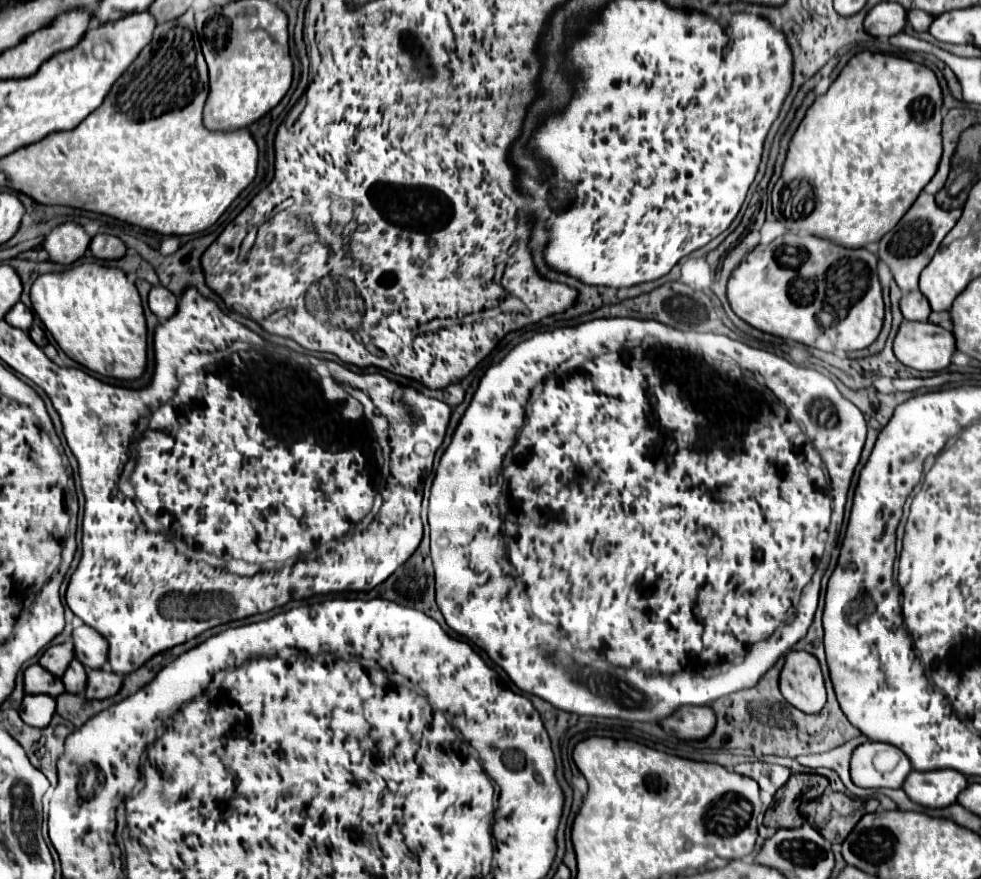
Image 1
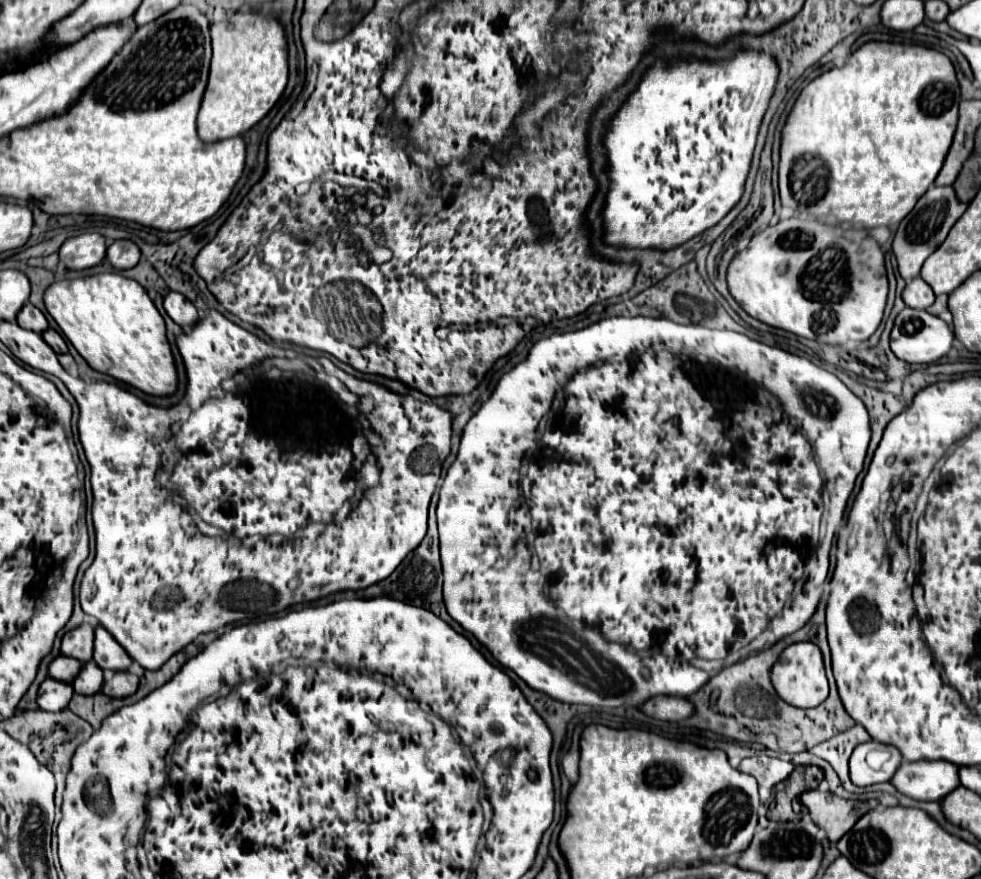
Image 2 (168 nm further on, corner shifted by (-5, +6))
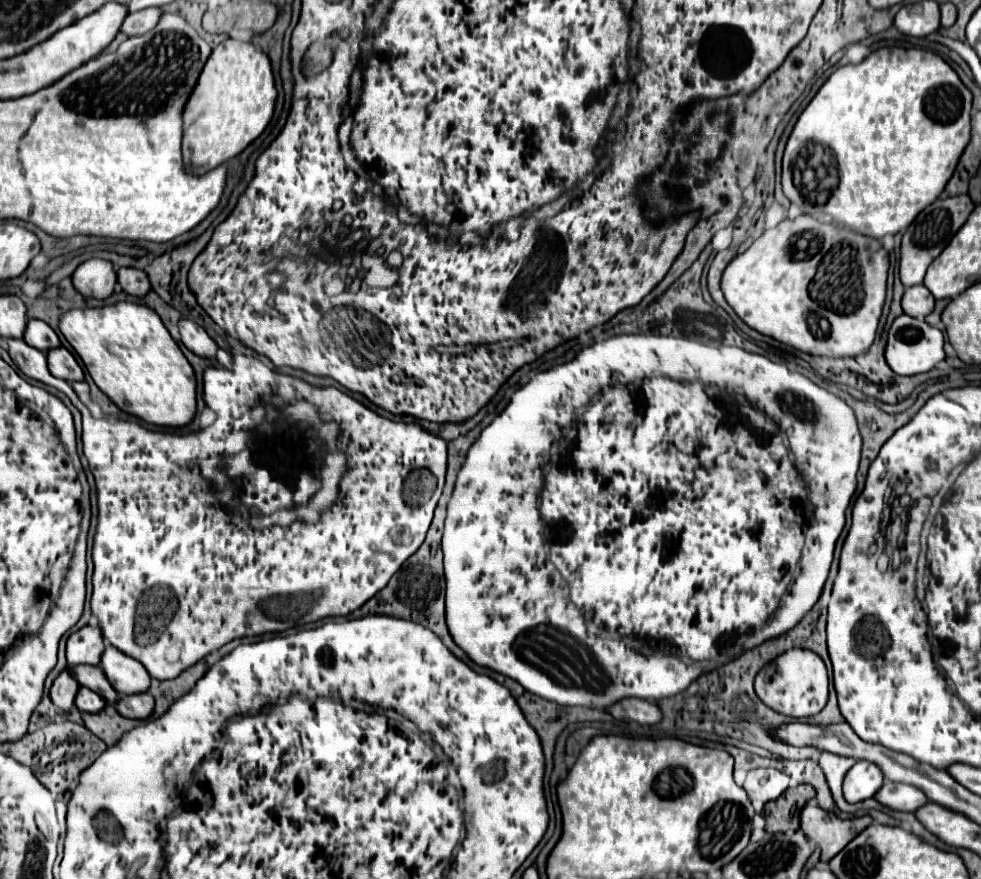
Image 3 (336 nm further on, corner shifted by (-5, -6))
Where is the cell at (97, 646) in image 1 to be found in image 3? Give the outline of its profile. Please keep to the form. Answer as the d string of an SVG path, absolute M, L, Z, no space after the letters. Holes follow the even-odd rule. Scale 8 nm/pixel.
M106 644L100 666L110 684L122 694L140 694L150 688L152 678L146 668L138 660L116 650L112 644Z

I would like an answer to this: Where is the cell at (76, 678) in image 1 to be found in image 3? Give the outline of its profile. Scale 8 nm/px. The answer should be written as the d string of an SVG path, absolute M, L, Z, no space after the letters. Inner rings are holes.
M84 686L78 690L74 704L80 712L92 712L92 714L100 712L106 706L106 702L96 692L92 692L90 688L84 688Z

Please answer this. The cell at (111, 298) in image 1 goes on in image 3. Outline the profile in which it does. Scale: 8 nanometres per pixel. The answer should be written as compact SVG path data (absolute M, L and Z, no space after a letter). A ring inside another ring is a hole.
M118 302L104 308L70 310L60 318L60 332L72 344L72 348L82 358L86 370L90 372L96 386L126 414L132 414L154 426L182 428L190 424L196 416L196 376L182 354L180 346L174 342L160 316L150 308L134 302Z

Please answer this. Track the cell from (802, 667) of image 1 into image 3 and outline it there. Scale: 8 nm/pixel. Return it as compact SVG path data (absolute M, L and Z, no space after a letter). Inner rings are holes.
M790 648L776 656L770 664L766 664L754 682L754 690L764 704L784 716L792 718L808 718L818 714L828 700L828 674L822 658L812 650Z

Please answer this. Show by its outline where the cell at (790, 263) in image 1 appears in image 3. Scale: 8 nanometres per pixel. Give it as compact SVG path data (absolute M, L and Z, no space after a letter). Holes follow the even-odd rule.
M802 214L794 220L782 220L776 228L764 230L760 238L756 238L752 242L752 246L738 254L724 270L722 274L722 292L726 302L732 306L732 310L754 330L758 330L760 334L766 334L778 342L784 342L796 350L802 350L806 354L812 356L828 356L828 358L842 358L842 356L858 356L868 352L868 348L874 342L876 336L876 328L878 328L878 320L882 314L882 306L884 306L884 298L886 298L886 276L888 276L888 252L882 248L880 240L870 238L870 236L862 236L850 228L840 228L840 226L832 226L832 224L822 224L816 218Z

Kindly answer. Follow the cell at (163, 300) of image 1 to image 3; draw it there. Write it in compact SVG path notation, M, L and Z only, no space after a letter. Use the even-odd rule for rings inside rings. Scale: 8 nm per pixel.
M180 320L178 330L182 334L184 346L190 352L194 352L200 358L214 358L216 356L216 350L218 350L216 342L196 322L192 322L192 320Z

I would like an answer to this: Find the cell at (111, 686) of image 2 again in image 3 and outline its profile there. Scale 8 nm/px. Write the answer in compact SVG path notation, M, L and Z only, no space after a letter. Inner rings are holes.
M148 692L146 694L132 694L132 696L120 694L116 710L126 718L144 720L146 716L150 716L154 712L154 698Z

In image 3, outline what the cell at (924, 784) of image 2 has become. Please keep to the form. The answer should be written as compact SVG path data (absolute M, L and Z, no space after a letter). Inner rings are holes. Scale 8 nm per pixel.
M884 782L882 788L874 794L874 798L882 806L900 812L914 812L916 808L928 802L928 798L918 788L908 784L894 784L894 782Z

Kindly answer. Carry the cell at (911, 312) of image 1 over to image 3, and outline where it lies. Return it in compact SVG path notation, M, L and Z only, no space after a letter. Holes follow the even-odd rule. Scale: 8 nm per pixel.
M922 284L906 288L902 296L902 308L908 316L928 316L934 310L934 296Z

